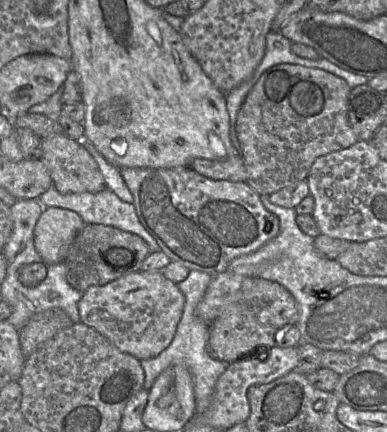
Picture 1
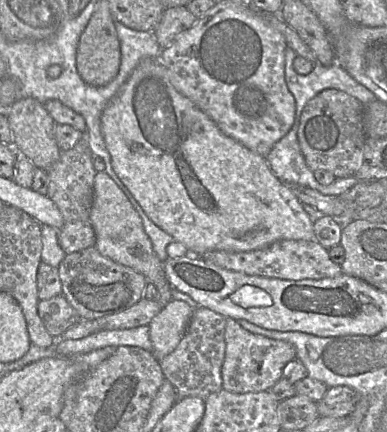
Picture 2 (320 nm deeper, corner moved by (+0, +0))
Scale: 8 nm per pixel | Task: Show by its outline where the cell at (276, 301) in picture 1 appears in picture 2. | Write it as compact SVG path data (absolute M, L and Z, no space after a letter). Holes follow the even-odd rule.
M226 318L225 345L225 358L221 368L222 388L237 394L270 390L285 376L286 367L296 358L292 344L253 334L232 318Z

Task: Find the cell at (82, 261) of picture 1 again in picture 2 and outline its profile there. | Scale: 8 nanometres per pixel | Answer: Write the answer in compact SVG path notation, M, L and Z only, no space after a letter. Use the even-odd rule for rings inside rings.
M94 247L66 254L57 269L62 284L61 295L84 320L99 319L130 308L144 297L144 289L149 282L143 274L101 255Z

